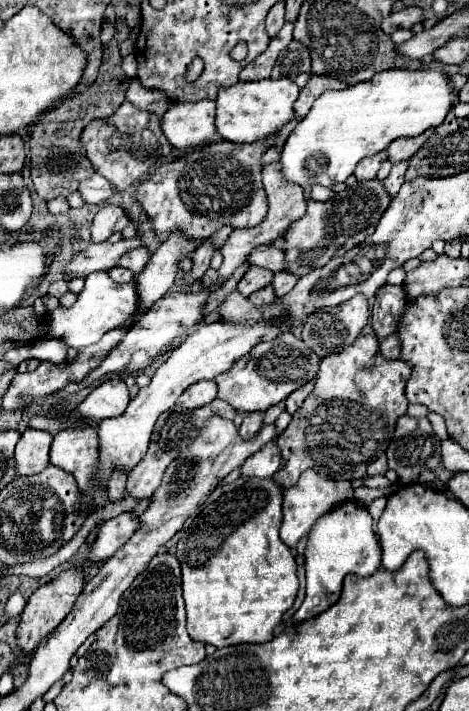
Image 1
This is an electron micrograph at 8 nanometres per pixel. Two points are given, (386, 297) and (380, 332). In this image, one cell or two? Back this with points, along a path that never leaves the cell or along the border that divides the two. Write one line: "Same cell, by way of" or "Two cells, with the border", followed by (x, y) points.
Same cell, by way of (382, 313), (377, 328)

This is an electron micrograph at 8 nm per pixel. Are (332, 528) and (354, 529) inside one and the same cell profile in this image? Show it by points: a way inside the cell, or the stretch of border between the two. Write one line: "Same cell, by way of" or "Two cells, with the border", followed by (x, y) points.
Same cell, by way of (343, 524)

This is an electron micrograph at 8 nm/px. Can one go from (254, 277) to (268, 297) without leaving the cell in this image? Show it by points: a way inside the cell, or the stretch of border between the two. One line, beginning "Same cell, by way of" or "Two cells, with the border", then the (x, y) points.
Two cells, with the border (248, 297), (251, 294), (257, 292), (257, 290), (261, 290), (261, 288), (265, 288), (265, 286), (271, 284)

